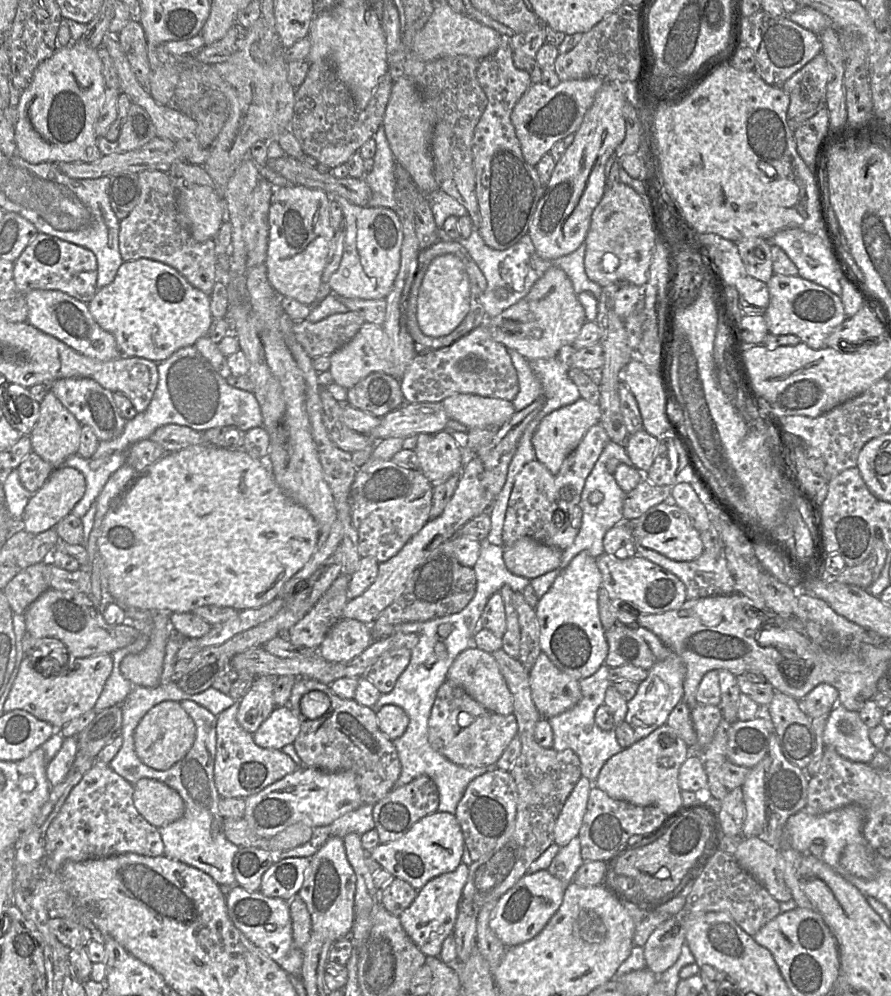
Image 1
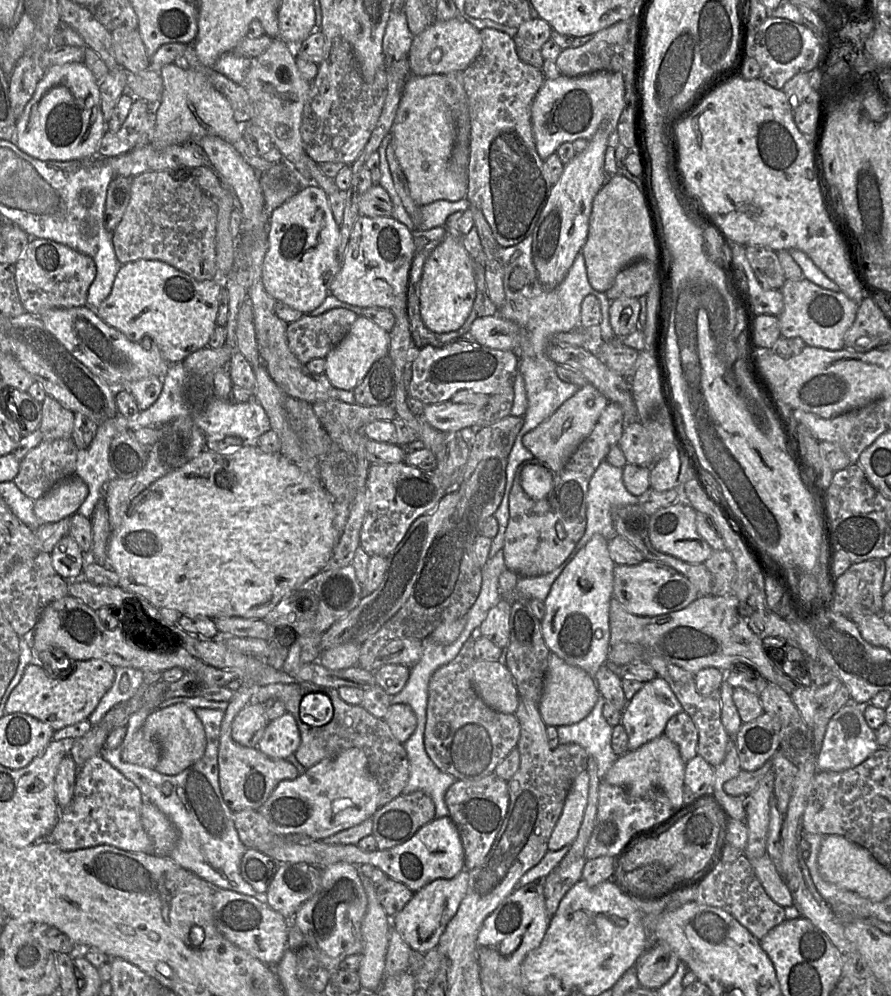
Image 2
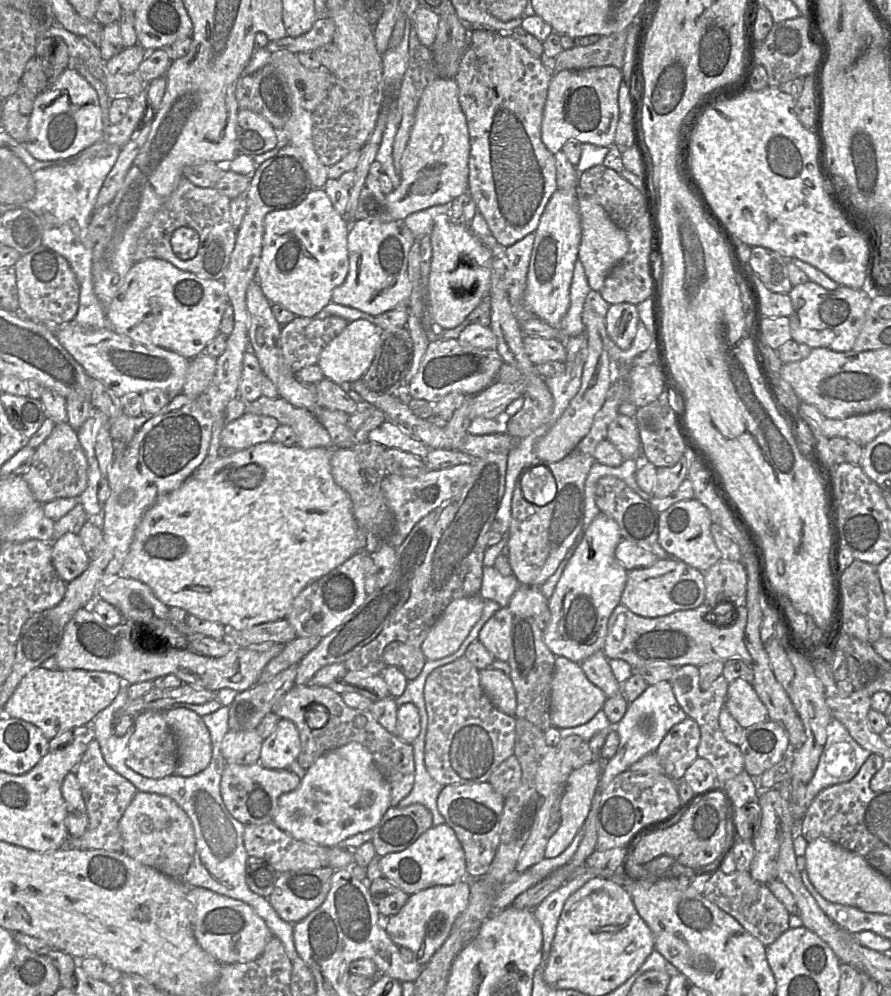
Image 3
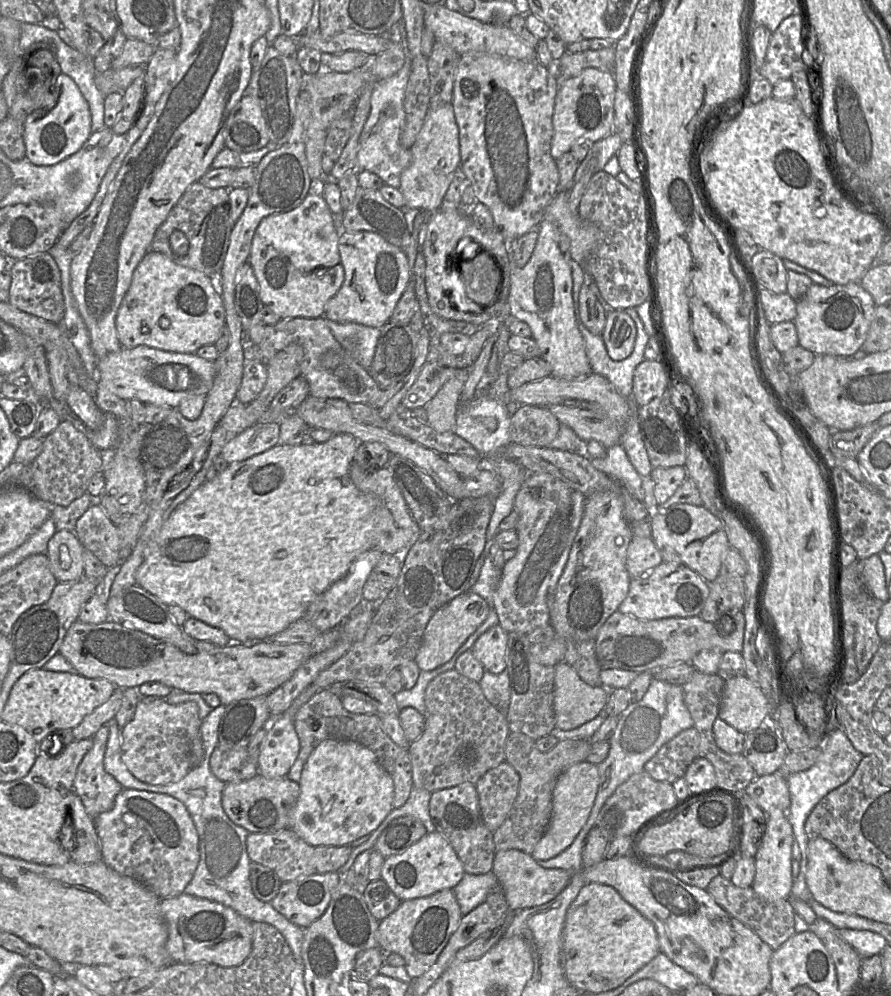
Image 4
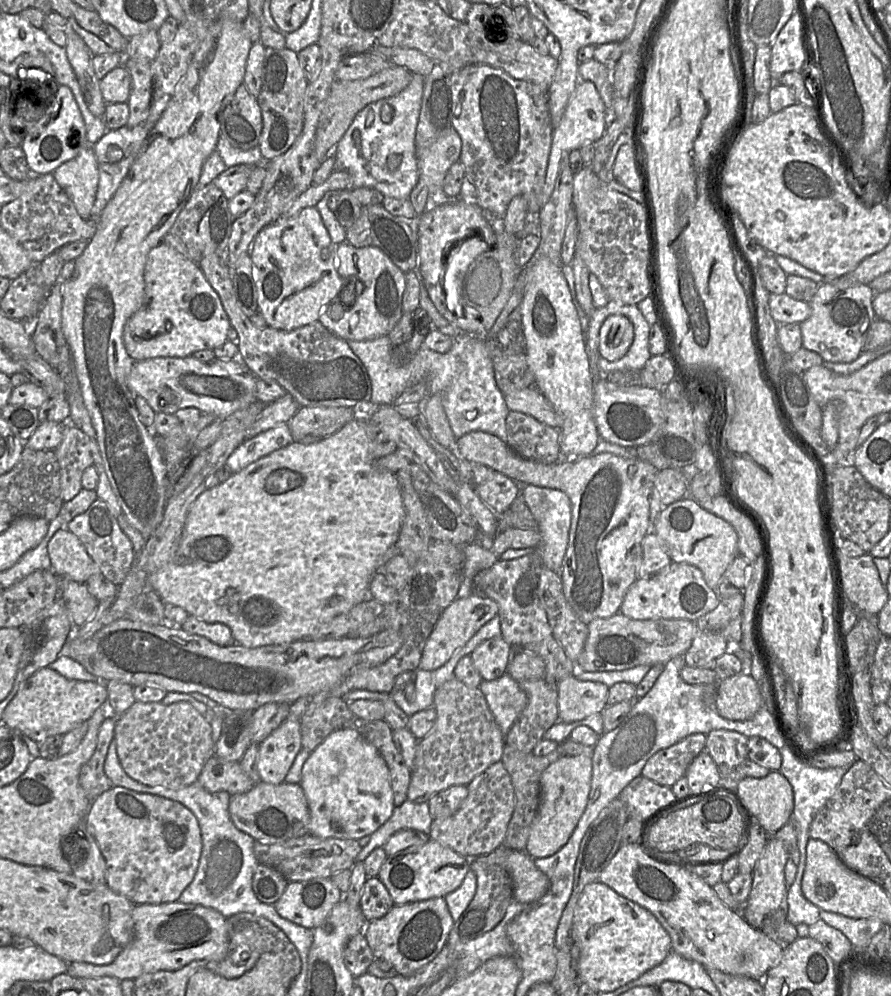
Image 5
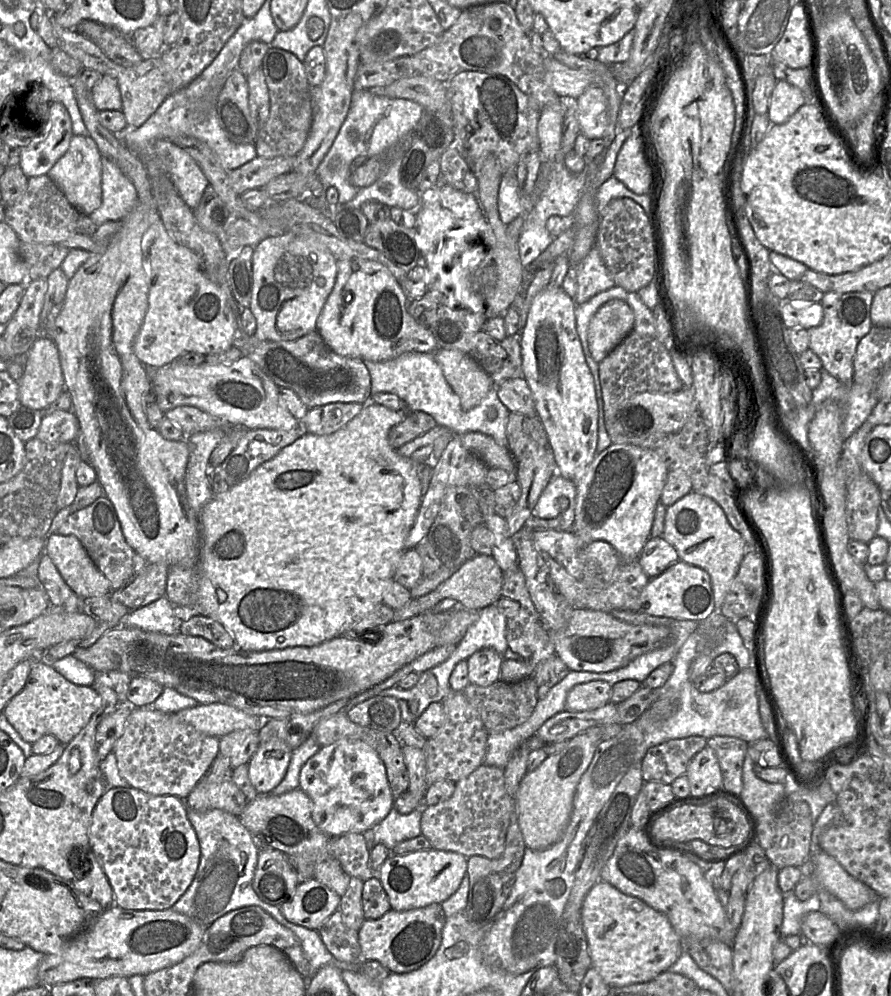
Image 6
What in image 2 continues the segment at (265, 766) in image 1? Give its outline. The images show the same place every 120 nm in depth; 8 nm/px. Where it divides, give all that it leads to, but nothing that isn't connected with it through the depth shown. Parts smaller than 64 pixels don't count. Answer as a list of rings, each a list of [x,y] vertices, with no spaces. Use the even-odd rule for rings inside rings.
[[[240,684],[228,702],[220,727],[218,750],[218,776],[222,797],[233,812],[252,809],[258,810],[269,798],[282,780],[293,780],[299,776],[297,768],[287,759],[274,759],[266,756],[257,747],[245,747],[231,737],[231,726],[236,715],[253,701],[253,693],[245,684]]]

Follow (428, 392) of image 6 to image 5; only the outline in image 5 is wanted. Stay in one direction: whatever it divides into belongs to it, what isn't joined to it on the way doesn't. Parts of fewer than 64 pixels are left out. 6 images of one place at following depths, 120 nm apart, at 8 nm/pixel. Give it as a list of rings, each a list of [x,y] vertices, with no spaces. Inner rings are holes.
[[[461,334],[452,339],[453,346],[446,353],[436,353],[426,349],[422,344],[421,349],[408,364],[395,364],[392,344],[390,343],[388,336],[381,336],[367,341],[347,341],[347,343],[368,372],[372,387],[370,405],[373,405],[373,407],[392,405],[395,399],[406,390],[414,387],[420,382],[427,382],[428,397],[435,394],[443,395],[443,407],[456,440],[470,432],[482,431],[494,435],[504,443],[507,443],[506,418],[510,410],[505,403],[505,395],[503,395],[497,386],[491,358],[492,348],[498,346],[499,343],[496,339],[477,337],[470,334]]]

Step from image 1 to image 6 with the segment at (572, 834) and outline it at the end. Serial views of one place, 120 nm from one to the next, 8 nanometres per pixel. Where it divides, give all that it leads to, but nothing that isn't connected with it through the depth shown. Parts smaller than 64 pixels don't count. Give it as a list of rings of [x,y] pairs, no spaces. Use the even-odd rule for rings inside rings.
[[[584,732],[579,733],[568,741],[563,751],[548,755],[538,768],[526,772],[515,802],[518,823],[527,848],[544,850],[561,838],[572,813],[577,785],[592,762],[598,744]]]

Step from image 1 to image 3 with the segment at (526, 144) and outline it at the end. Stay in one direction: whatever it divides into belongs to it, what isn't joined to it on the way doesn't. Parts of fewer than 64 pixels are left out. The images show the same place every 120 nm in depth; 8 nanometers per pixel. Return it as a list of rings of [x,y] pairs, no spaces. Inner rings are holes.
[[[593,67],[553,73],[541,124],[541,139],[546,148],[555,154],[569,139],[601,147],[614,145],[619,120],[618,94],[622,80],[623,73],[616,67]]]

